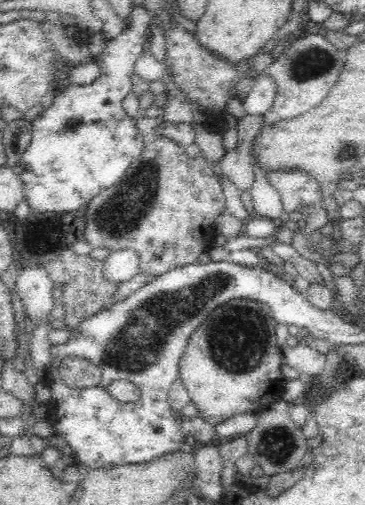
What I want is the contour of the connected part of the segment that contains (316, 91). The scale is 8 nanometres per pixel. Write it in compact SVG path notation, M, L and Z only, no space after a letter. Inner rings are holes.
M323 32L298 36L277 50L273 62L264 71L275 81L277 94L270 110L262 115L265 124L261 129L278 121L299 117L315 108L337 82L346 58L347 51L337 49L325 39Z

